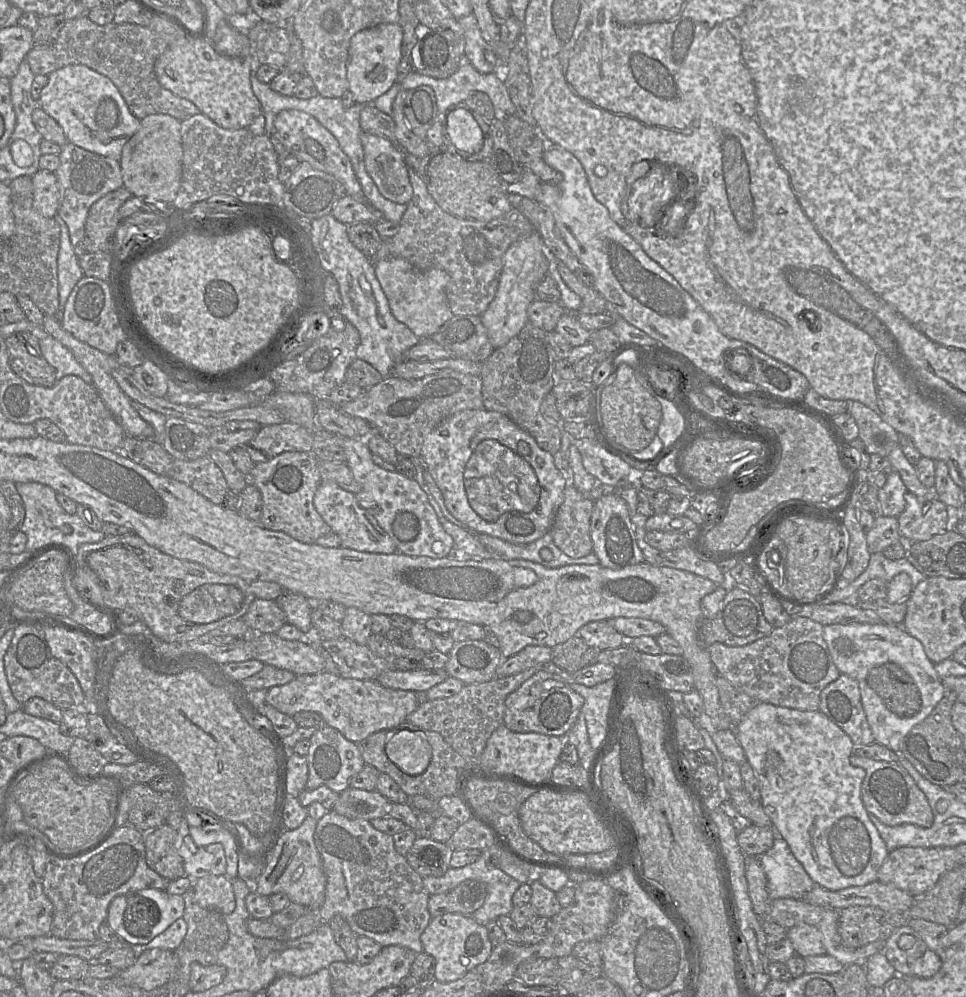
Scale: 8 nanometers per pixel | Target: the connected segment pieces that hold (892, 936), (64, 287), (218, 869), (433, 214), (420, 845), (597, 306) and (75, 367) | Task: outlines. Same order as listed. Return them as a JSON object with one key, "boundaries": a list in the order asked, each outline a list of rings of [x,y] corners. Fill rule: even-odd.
{"boundaries":[[[[907,924],[897,927],[885,938],[883,953],[897,974],[903,977],[930,978],[938,972],[942,963],[940,957]],[[902,935],[915,937],[915,945],[911,949],[899,947]]],[[[58,214],[53,218],[60,226],[60,247],[57,257],[59,307],[55,316],[60,322],[66,301],[76,283],[84,276],[84,272],[72,247],[66,223]]],[[[184,818],[180,824],[179,829],[177,830],[177,838],[175,841],[175,848],[178,852],[178,854],[183,858],[184,860],[184,870],[185,875],[192,879],[193,881],[205,877],[205,876],[219,876],[219,875],[225,875],[226,873],[226,857],[224,848],[220,843],[214,843],[210,844],[205,847],[197,848],[197,852],[193,855],[191,855],[190,850],[185,846],[183,839],[186,836],[190,835],[190,824],[189,822]]],[[[404,152],[410,183],[413,188],[412,199],[407,204],[407,209],[400,220],[399,232],[389,239],[384,239],[377,251],[373,262],[392,257],[401,257],[408,260],[418,270],[439,268],[450,275],[446,286],[446,295],[449,307],[454,315],[480,316],[488,309],[494,300],[504,266],[504,256],[509,247],[520,240],[529,237],[536,231],[528,219],[517,209],[512,208],[501,217],[489,222],[462,219],[445,212],[429,193],[421,174],[421,159]]],[[[417,837],[405,857],[421,877],[440,877],[449,869],[453,851],[448,843]]],[[[558,262],[558,271],[568,287],[581,298],[581,307],[575,314],[601,314],[608,312],[609,303],[593,287],[583,284],[564,263]]],[[[48,335],[39,339],[39,345],[45,359],[56,370],[56,381],[66,375],[75,375],[93,385],[91,375],[80,365],[72,352],[54,337]]]]}

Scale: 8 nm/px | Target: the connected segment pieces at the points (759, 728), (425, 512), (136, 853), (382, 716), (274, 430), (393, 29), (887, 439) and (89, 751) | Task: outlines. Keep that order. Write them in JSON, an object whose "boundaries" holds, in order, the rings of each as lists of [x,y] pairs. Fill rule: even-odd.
{"boundaries":[[[[770,703],[752,708],[735,731],[747,761],[760,781],[765,812],[776,833],[787,842],[815,885],[838,891],[877,881],[878,870],[889,850],[863,804],[861,788],[866,773],[850,763],[855,749],[851,738],[820,710],[799,710]]],[[[342,437],[346,464],[361,490],[356,494],[359,505],[376,520],[394,542],[397,552],[408,556],[447,557],[454,545],[453,538],[442,527],[427,495],[414,478],[397,471],[387,471],[372,460],[372,453],[364,439]]],[[[129,824],[119,827],[105,843],[90,853],[72,859],[49,858],[42,885],[45,895],[53,905],[53,921],[50,934],[60,939],[99,940],[100,925],[107,921],[108,909],[115,897],[142,889],[165,891],[169,882],[171,881],[162,877],[147,865],[145,833]]],[[[329,672],[296,676],[284,685],[267,690],[265,703],[293,716],[297,712],[319,713],[325,725],[335,728],[347,740],[358,743],[370,734],[401,725],[422,701],[422,695],[409,690],[390,689],[375,679],[343,678]]],[[[284,421],[262,426],[248,444],[264,451],[268,457],[287,451],[309,452],[312,450],[313,434],[303,426]]],[[[382,23],[357,32],[350,40],[347,81],[355,103],[373,103],[396,83],[397,67],[402,59],[403,31],[398,23]]],[[[856,400],[848,402],[847,412],[855,419],[858,425],[860,438],[871,454],[887,457],[895,448],[900,447],[898,433],[891,425],[885,422],[874,410]]],[[[75,738],[67,751],[75,769],[84,776],[104,774],[103,768],[108,761],[84,738]]]]}

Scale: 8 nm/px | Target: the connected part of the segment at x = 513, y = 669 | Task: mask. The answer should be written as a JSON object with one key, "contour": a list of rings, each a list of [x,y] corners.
{"contour":[[[529,645],[512,657],[504,658],[494,679],[517,674],[536,665],[548,664],[552,660],[552,650],[547,646]]]}

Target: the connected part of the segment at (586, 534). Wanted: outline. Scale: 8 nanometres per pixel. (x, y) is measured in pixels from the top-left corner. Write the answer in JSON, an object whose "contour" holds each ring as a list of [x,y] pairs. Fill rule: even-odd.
{"contour":[[[574,485],[566,486],[564,499],[550,529],[554,544],[571,558],[593,553],[590,523],[594,501]]]}

